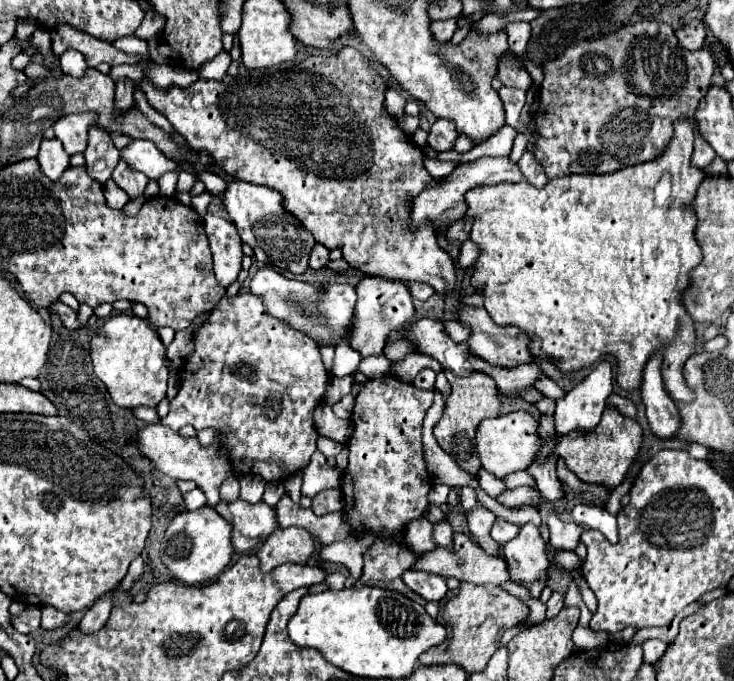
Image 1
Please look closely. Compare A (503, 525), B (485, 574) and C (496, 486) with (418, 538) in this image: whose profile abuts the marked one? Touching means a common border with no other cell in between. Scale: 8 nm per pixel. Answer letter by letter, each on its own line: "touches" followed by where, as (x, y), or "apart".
A: apart
B: touches (428, 549)
C: apart

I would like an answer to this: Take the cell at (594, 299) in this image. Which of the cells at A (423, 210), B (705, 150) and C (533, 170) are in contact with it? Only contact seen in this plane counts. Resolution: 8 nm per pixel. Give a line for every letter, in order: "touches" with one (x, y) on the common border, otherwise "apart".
A: touches (486, 184)
B: touches (692, 151)
C: touches (534, 185)

